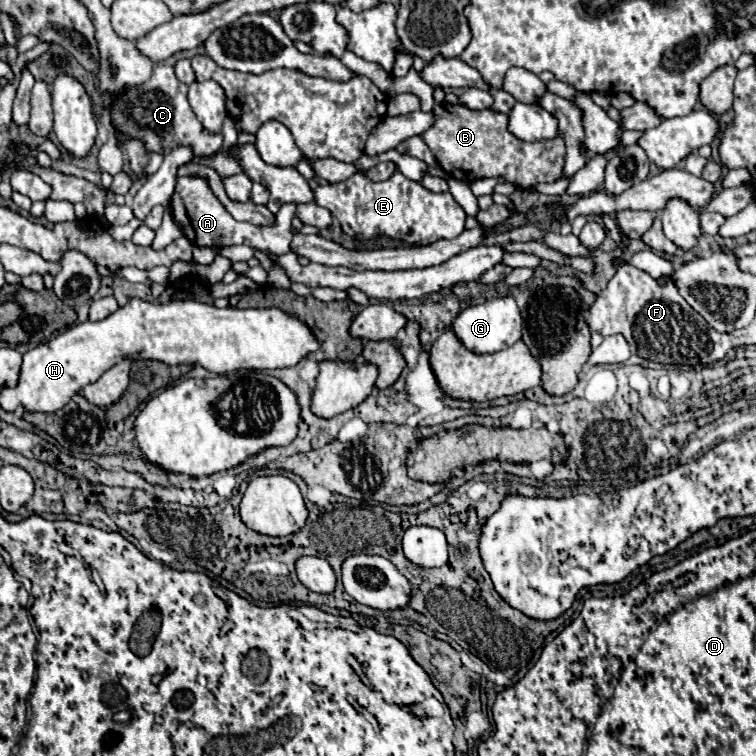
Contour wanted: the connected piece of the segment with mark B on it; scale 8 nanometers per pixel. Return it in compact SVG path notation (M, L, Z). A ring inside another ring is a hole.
M438 104L434 106L436 124L424 132L422 140L434 154L436 162L446 174L462 182L474 182L478 178L504 178L524 192L534 192L536 184L554 182L562 176L564 168L564 140L540 140L524 142L508 130L508 114L486 110L470 110L462 104Z

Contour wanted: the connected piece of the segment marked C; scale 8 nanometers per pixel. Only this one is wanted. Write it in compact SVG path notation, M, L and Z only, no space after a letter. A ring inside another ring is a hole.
M158 64L154 66L152 78L146 84L124 92L124 96L120 96L116 104L112 104L108 114L120 136L144 140L148 152L168 154L172 148L188 144L194 148L196 156L214 154L222 146L222 134L204 132L204 126L200 124L200 120L196 120L196 114L188 104L186 92L188 86L176 78L174 68L168 64Z

